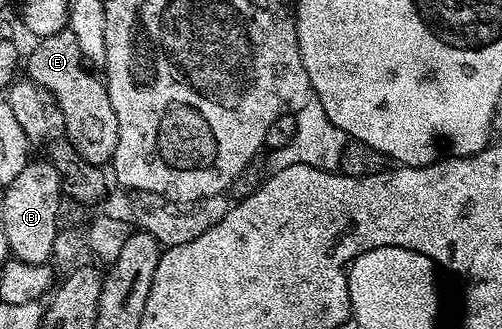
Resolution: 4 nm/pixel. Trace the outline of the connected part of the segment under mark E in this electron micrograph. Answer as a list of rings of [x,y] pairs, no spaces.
[[[63,30],[39,39],[36,44],[30,52],[30,61],[27,64],[25,61],[25,75],[44,86],[44,90],[56,98],[60,114],[64,114],[65,139],[80,154],[80,158],[99,166],[109,165],[116,154],[118,141],[116,110],[112,110],[105,83],[99,77],[97,80],[84,63],[76,34]]]

